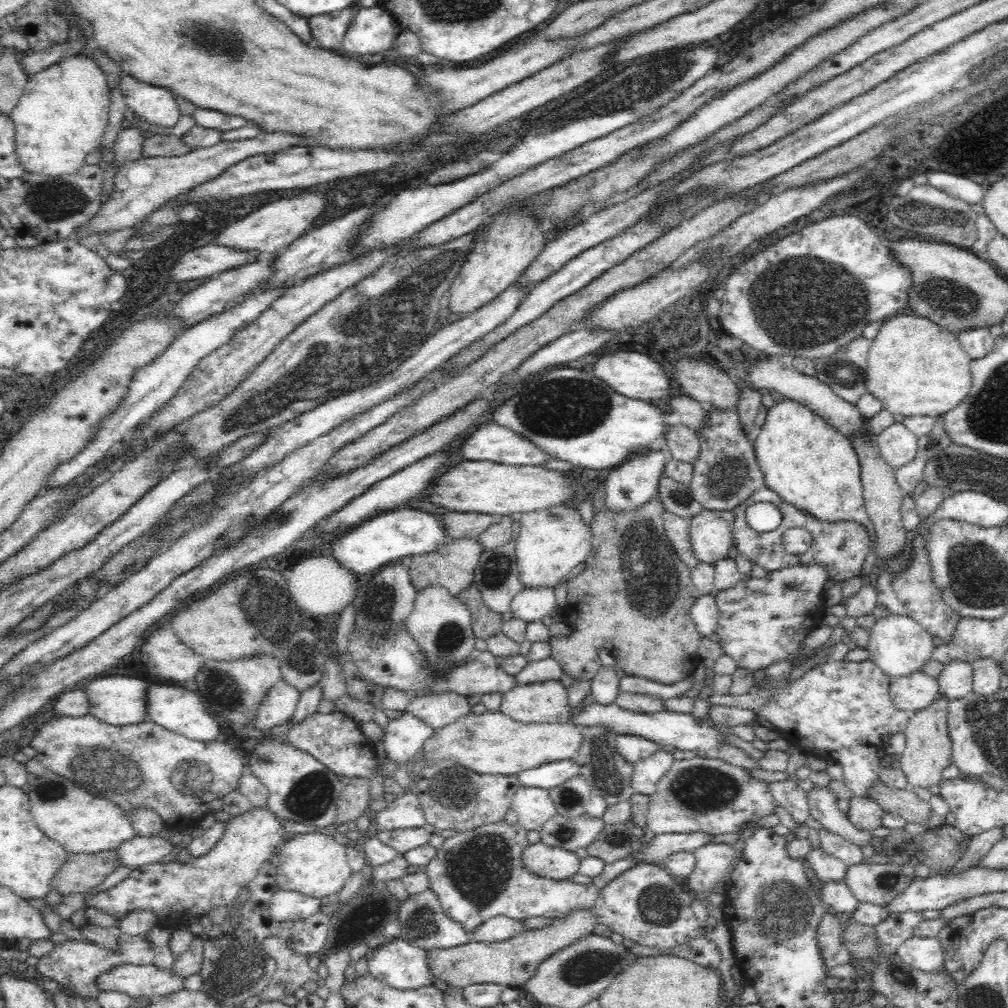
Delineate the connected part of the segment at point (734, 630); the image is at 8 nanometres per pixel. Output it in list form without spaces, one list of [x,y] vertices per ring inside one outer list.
[[[818,563],[791,565],[784,569],[769,572],[762,578],[748,578],[739,581],[728,589],[717,591],[716,601],[720,610],[720,620],[716,634],[720,637],[722,650],[736,661],[739,667],[760,670],[776,660],[792,660],[800,650],[804,638],[820,625],[825,616],[823,603],[824,585],[829,580],[828,569]]]

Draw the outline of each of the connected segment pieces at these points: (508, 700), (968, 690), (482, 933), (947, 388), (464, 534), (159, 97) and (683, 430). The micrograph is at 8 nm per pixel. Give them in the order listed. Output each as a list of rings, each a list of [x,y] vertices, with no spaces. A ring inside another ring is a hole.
[[[561,682],[522,684],[502,695],[499,710],[522,723],[567,723],[573,714]]]
[[[952,660],[944,665],[937,682],[940,691],[948,700],[964,698],[973,692],[972,665],[963,660]]]
[[[498,914],[485,920],[476,930],[470,933],[470,940],[476,942],[504,942],[526,931],[538,928],[529,928],[527,918],[510,918],[504,914]]]
[[[914,314],[893,316],[882,322],[876,338],[871,341],[865,383],[867,390],[882,403],[882,408],[890,411],[893,416],[897,414],[905,417],[920,415],[940,418],[968,396],[972,384],[969,364],[972,361],[962,349],[956,333]]]
[[[441,510],[439,516],[446,535],[452,539],[472,538],[476,539],[489,526],[497,522],[498,517],[492,514],[480,512],[458,512]]]
[[[122,74],[119,90],[126,105],[130,107],[130,115],[141,116],[148,124],[172,128],[182,116],[175,102],[174,93],[165,87],[153,86]]]
[[[677,424],[670,428],[665,438],[668,457],[688,462],[691,465],[698,458],[701,446],[696,431],[692,431],[682,424]]]

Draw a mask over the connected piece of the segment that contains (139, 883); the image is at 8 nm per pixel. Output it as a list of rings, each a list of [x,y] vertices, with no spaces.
[[[254,807],[229,820],[224,836],[206,854],[184,862],[175,859],[132,869],[118,884],[93,895],[88,905],[118,919],[136,909],[154,911],[158,919],[156,924],[170,932],[178,927],[187,927],[190,920],[199,920],[210,910],[231,903],[282,845],[285,834],[287,832],[280,819],[270,809]]]

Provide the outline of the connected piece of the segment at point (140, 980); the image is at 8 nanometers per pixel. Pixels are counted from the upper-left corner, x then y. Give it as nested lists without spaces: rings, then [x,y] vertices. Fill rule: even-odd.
[[[120,964],[96,976],[98,992],[118,991],[135,999],[166,996],[182,990],[182,977],[152,964]]]

